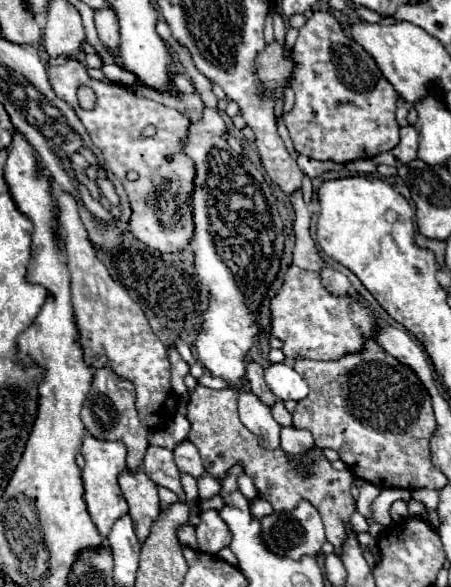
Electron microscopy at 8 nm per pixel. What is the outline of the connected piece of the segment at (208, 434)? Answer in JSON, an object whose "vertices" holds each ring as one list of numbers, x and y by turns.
{"vertices":[[197,386,197,390,191,392,189,398,189,420,191,420,191,432,189,440,199,448,203,466,207,474,213,478,223,476,231,464,243,464,243,472,253,480,257,492,261,498,265,498,275,510,293,510,301,498,309,500,321,514,327,540,335,546,335,554,341,554,341,544,345,540,345,522,349,522,351,514,355,512,355,500,351,496,353,488,353,474,349,470,335,470,331,468,331,462,323,458,321,450,315,448,307,454,307,458,313,460,311,476,303,478,289,462,289,456,279,450,265,450,259,446,259,440,253,432,249,432,237,414,237,396,233,390,211,390,205,386]]}

